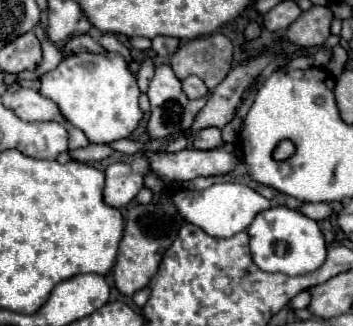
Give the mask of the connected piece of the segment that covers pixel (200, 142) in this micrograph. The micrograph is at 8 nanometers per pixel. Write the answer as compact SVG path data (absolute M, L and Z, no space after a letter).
M207 127L207 129L201 129L195 139L193 139L193 147L195 149L217 149L223 145L223 139L221 139L221 129L217 127Z

